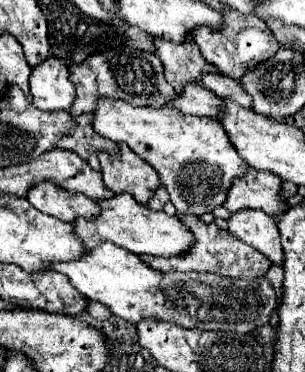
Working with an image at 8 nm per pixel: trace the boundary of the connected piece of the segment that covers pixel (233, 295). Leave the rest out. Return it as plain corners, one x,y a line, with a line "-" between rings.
98,244
96,250
90,250
88,256
76,260
76,262
64,262
64,264
52,264
54,270
66,274
72,282
72,286
82,292
88,300
100,302
112,310
114,316
138,324
140,320
162,320
162,322
172,322
182,328
200,328
200,330
232,330
240,334
250,334
258,330
260,326
266,326
272,312
278,306
276,300
276,290
266,278
226,278
218,274
204,274
204,272
160,272
148,266
146,262
140,260
138,254
126,252
124,248
116,244

